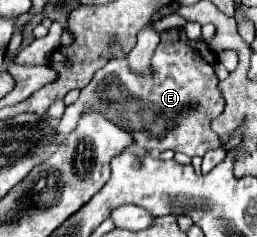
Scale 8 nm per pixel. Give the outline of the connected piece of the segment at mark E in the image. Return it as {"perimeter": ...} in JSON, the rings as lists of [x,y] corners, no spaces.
{"perimeter":[[[183,28],[165,30],[153,54],[153,76],[141,78],[129,70],[125,60],[109,60],[93,74],[87,88],[81,90],[79,100],[65,108],[57,126],[59,142],[63,140],[61,136],[75,130],[85,112],[97,112],[115,126],[129,130],[135,144],[149,154],[157,156],[165,150],[173,150],[191,158],[203,156],[209,148],[219,146],[219,136],[209,128],[209,122],[223,110],[223,98],[217,90],[219,80],[211,68],[213,60],[211,48],[205,42],[189,40]]]}

